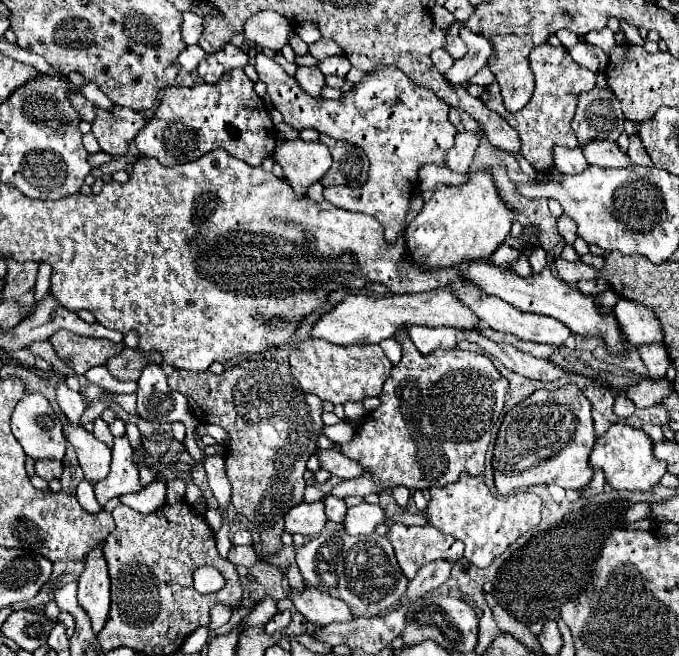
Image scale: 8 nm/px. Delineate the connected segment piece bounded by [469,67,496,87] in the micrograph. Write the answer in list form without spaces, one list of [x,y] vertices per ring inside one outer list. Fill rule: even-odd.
[[[484,67],[469,80],[469,83],[478,84],[485,87],[488,86],[489,84],[492,84],[495,80],[496,80],[495,76],[491,72],[491,70],[489,70],[488,67]]]

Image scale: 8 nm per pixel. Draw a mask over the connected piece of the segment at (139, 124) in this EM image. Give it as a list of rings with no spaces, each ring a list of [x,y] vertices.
[[[115,106],[113,110],[97,108],[97,118],[93,120],[93,134],[103,152],[117,158],[127,154],[129,142],[145,126],[145,118],[139,112]]]

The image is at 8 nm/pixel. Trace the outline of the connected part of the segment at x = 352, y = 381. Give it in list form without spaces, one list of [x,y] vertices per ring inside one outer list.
[[[307,338],[297,344],[289,354],[293,376],[299,380],[305,392],[317,394],[323,402],[345,404],[361,402],[367,396],[379,396],[383,382],[391,374],[391,360],[383,354],[379,344],[353,344],[337,346],[323,338]]]

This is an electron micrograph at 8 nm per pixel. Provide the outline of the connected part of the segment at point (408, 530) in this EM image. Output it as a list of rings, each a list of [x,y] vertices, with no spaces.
[[[393,524],[385,534],[391,540],[397,562],[403,574],[413,580],[423,564],[429,564],[439,558],[451,558],[451,562],[463,556],[463,542],[451,538],[433,526],[403,526]]]

